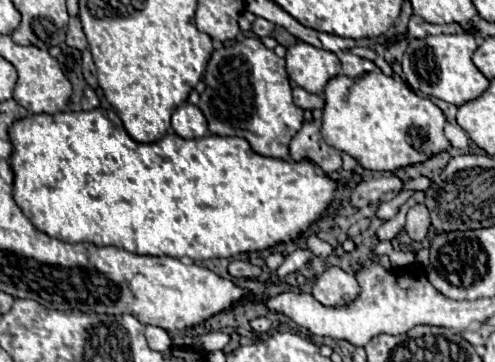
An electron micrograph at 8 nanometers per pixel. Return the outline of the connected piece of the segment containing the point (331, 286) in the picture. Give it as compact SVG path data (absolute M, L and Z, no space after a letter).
M332 266L328 268L314 284L312 288L312 296L330 308L338 308L338 306L346 306L348 302L352 302L354 298L358 298L360 294L360 284L356 280L356 276L346 274L342 268Z

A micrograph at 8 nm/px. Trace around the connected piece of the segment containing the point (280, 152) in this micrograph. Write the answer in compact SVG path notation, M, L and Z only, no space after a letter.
M242 36L232 48L216 48L206 68L206 90L198 108L208 120L210 134L246 138L260 156L288 160L288 146L302 128L304 110L292 100L286 60L266 48L256 36Z

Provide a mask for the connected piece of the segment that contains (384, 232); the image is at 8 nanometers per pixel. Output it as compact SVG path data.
M424 191L414 192L407 202L401 206L396 216L389 221L384 222L387 225L381 225L379 227L376 231L376 237L379 242L374 246L374 254L376 254L376 256L388 254L388 252L392 250L392 248L390 248L390 242L401 231L401 229L403 229L408 210L417 203L423 203L424 200Z

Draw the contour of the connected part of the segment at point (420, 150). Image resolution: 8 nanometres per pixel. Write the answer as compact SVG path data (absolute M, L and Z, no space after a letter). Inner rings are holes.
M368 72L356 80L336 76L324 90L326 106L322 136L334 148L350 154L362 168L374 172L396 172L422 164L450 148L444 136L446 114L428 98L414 94L402 80L382 72Z

